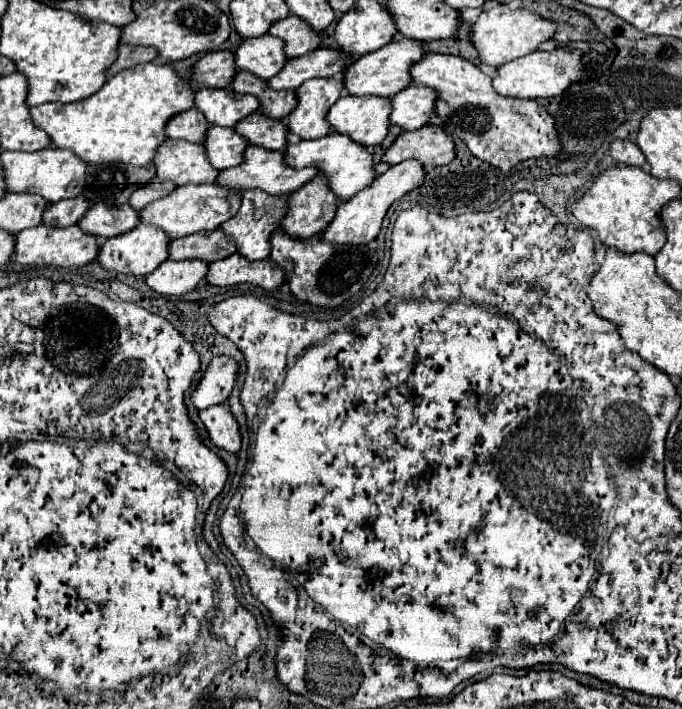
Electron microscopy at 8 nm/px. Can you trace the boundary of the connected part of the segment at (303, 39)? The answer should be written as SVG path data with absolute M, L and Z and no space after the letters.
M292 15L282 21L276 21L268 33L286 41L288 57L302 57L302 55L318 49L320 41L322 41L320 33L314 33L300 17L292 17Z

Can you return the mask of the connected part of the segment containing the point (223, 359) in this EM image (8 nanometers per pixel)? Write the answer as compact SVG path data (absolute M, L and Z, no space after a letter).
M218 355L210 361L204 371L198 387L192 391L190 399L196 409L206 409L212 405L220 405L228 399L234 381L236 381L236 361L226 355Z

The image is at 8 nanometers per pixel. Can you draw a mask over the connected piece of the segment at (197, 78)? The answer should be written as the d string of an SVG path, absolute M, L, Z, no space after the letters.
M212 51L206 53L196 65L192 73L192 89L198 89L200 85L212 87L212 89L224 89L232 83L234 73L234 51Z

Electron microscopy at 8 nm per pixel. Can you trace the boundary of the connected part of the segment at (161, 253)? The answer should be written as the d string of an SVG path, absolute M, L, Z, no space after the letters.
M140 223L136 229L110 237L98 255L98 263L104 269L116 271L116 273L124 273L124 275L148 275L150 271L154 271L160 263L164 263L168 259L168 245L170 245L170 237L158 229L156 225L144 225Z

